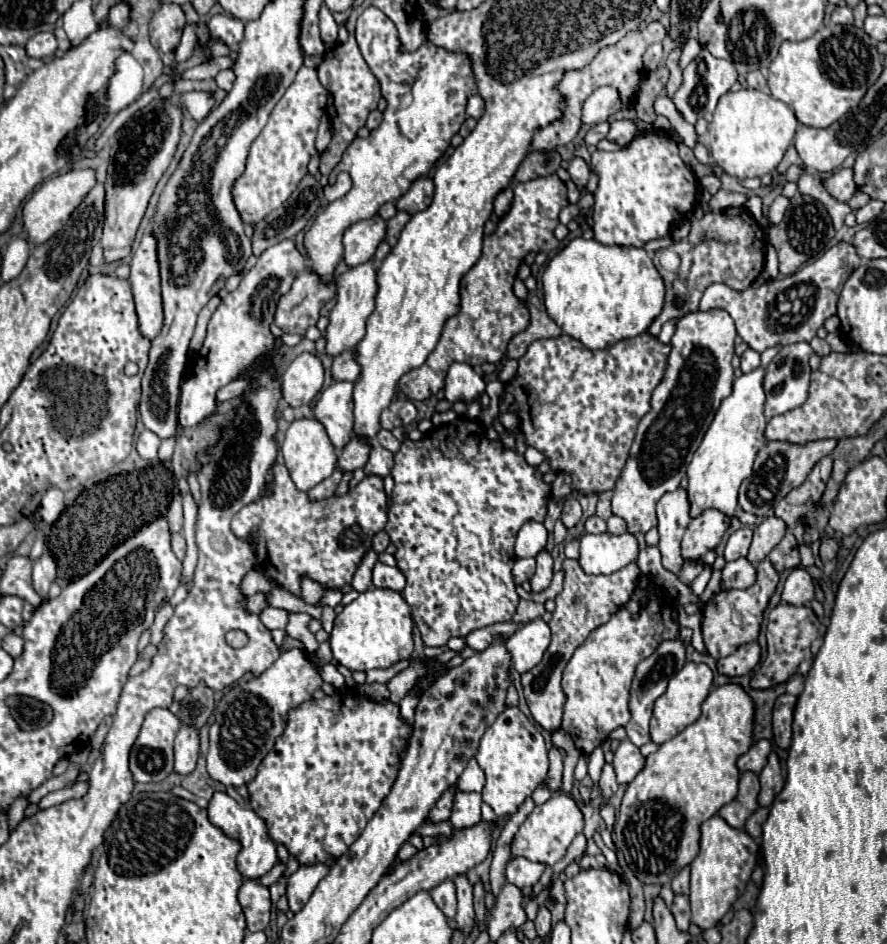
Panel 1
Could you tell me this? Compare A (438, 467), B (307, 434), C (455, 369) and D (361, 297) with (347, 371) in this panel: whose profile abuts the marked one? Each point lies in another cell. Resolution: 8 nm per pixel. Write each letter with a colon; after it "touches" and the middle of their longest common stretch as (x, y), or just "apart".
A: apart
B: apart
C: apart
D: touches (341, 352)

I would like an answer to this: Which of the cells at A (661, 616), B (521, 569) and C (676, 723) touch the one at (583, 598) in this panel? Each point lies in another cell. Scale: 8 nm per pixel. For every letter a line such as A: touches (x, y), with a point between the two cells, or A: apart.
A: touches (569, 661)
B: apart
C: apart

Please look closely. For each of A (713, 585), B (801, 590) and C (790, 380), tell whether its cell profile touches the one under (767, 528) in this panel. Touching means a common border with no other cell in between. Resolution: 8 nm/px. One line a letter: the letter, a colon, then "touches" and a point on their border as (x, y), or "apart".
A: apart
B: apart
C: apart

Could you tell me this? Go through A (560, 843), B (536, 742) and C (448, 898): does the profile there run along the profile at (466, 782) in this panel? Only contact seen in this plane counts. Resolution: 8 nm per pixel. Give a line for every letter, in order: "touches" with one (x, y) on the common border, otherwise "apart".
A: apart
B: touches (483, 772)
C: apart

